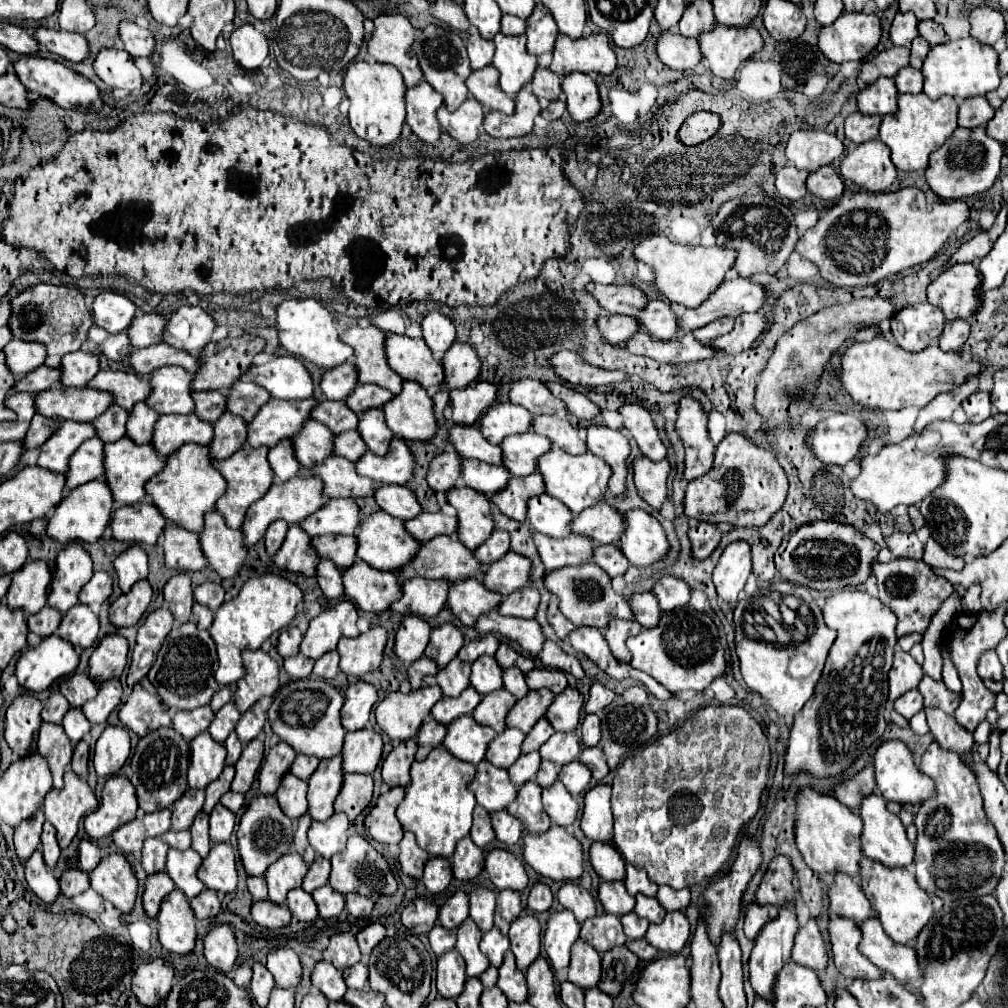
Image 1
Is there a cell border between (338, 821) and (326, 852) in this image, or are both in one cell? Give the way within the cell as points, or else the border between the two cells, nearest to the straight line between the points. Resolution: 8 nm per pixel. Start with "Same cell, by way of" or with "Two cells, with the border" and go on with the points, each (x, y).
Same cell, by way of (332, 837)

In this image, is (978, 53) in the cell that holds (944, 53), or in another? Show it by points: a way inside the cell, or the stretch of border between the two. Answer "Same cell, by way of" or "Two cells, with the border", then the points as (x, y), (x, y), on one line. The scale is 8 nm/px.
Same cell, by way of (961, 54)

